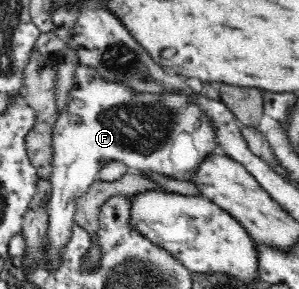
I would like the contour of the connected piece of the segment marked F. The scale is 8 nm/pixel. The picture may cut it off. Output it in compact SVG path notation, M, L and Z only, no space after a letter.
M77 64L73 74L73 86L69 90L67 106L59 112L51 134L51 150L53 151L53 170L49 178L50 196L46 206L49 212L49 228L46 235L49 259L55 261L57 254L67 245L72 236L72 227L76 224L75 212L77 200L88 191L92 182L98 179L98 174L105 164L119 161L127 165L130 172L149 175L163 175L175 180L191 181L199 165L209 155L227 155L218 143L216 126L196 102L201 92L137 92L122 82L109 82L86 64Z

